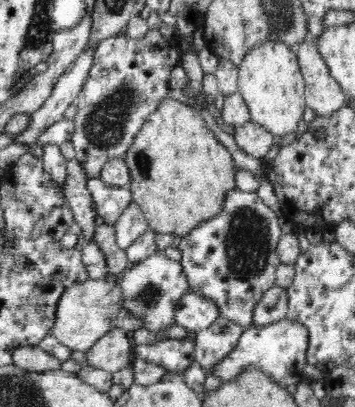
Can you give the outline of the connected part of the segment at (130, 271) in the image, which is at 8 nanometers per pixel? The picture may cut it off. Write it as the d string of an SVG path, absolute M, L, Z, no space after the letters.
M158 248L151 256L131 265L121 274L121 292L123 293L121 307L139 317L149 330L159 331L171 326L174 322L175 307L178 300L190 290L182 264L173 261Z

